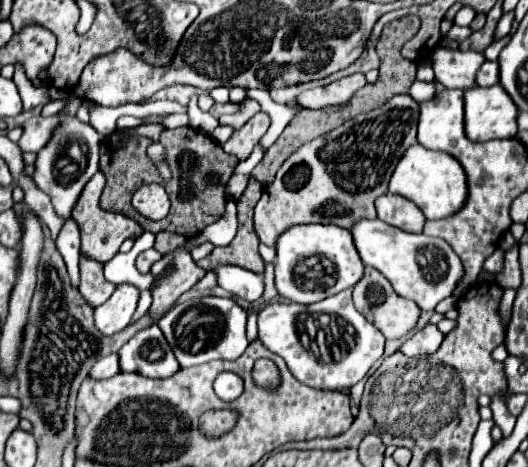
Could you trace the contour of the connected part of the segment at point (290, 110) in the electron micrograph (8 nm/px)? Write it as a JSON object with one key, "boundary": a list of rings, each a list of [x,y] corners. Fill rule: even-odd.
{"boundary":[[[248,89],[247,97],[257,99],[257,103],[261,105],[261,111],[265,111],[271,117],[271,127],[269,127],[269,131],[259,141],[265,149],[269,149],[275,143],[275,139],[281,135],[281,131],[285,129],[285,125],[303,109],[299,103],[295,103],[293,107],[291,105],[279,105],[279,103],[275,103],[269,97],[267,90]]]}

